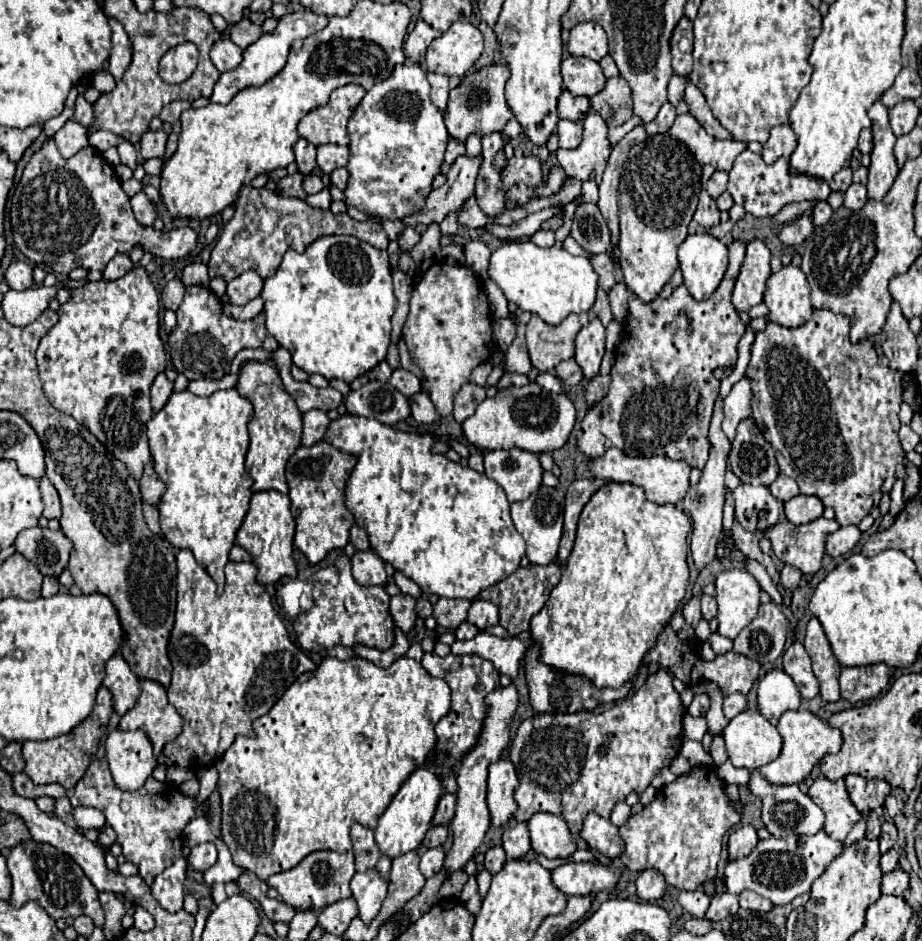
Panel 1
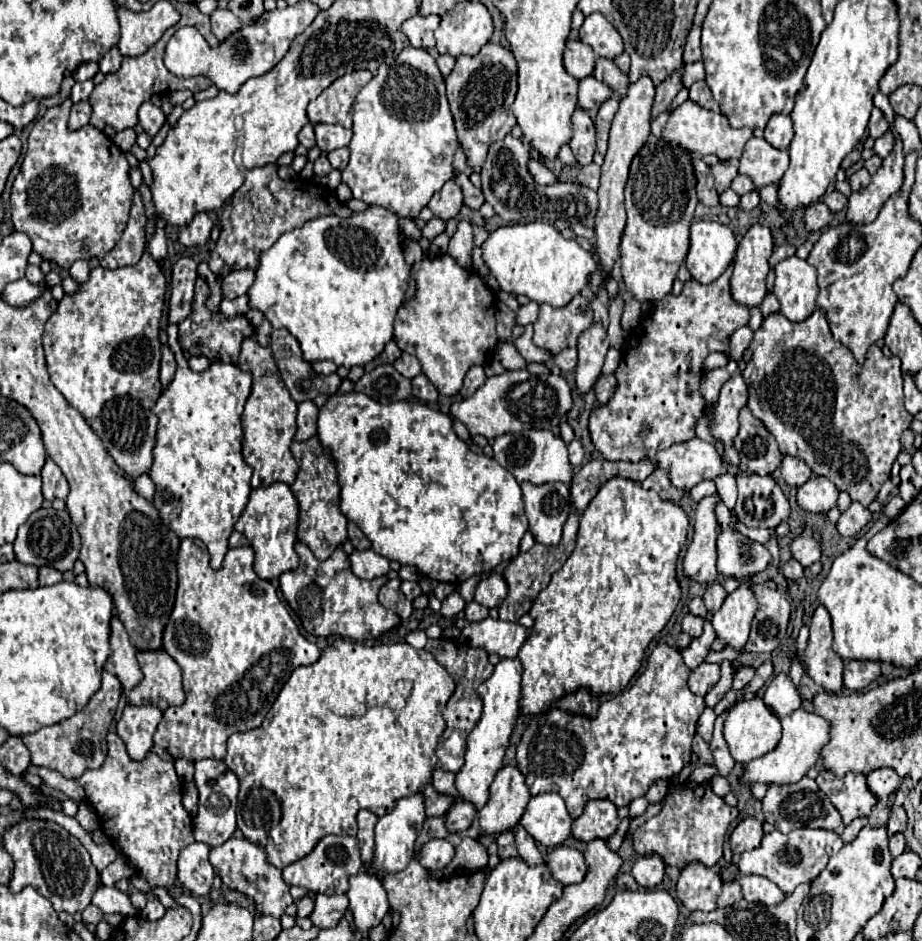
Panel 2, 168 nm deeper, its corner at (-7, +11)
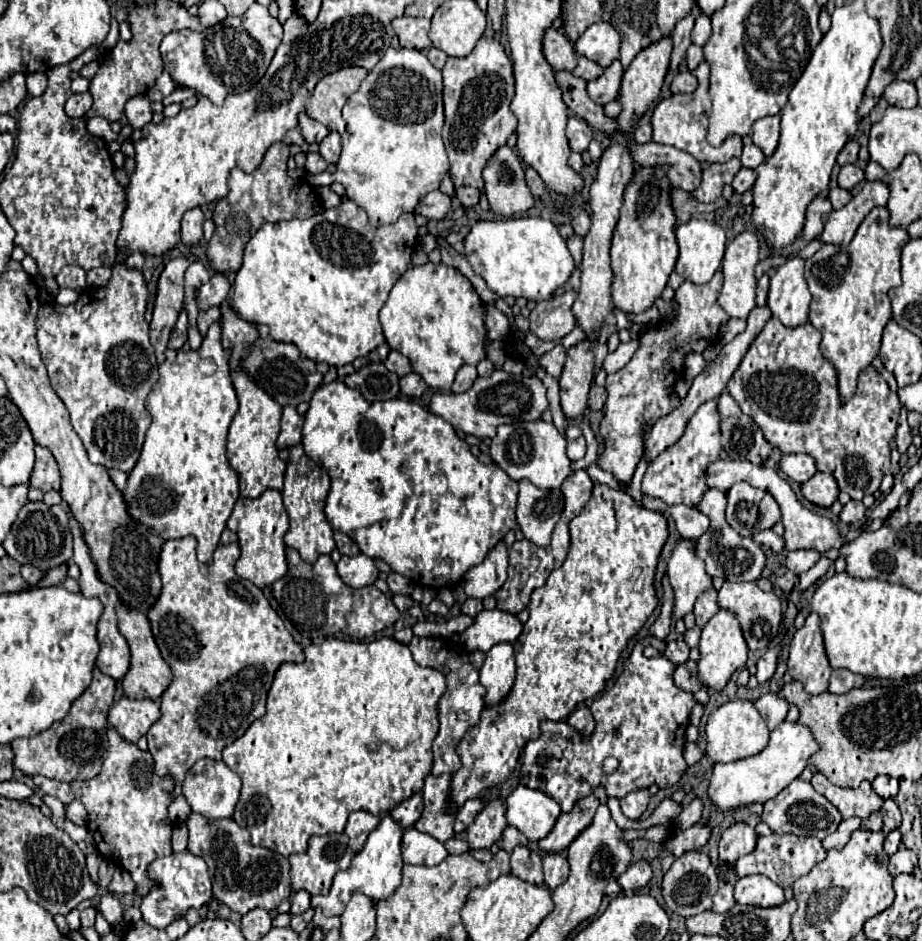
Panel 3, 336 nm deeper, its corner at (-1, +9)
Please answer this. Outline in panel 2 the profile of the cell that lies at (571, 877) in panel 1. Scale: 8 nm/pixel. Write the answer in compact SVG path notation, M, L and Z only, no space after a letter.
M555 847L549 855L547 855L547 867L551 871L551 875L561 883L561 885L573 885L573 883L581 883L585 873L587 873L587 865L585 865L585 857L581 851L571 849L571 847Z

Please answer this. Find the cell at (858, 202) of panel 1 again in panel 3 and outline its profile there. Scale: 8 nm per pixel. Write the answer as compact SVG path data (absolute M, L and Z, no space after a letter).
M843 165L839 171L839 187L841 189L853 189L863 179L865 179L863 169L859 169L855 165Z

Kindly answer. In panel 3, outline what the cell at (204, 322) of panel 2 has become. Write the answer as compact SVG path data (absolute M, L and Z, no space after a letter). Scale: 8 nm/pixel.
M183 309L179 313L179 321L171 333L171 339L169 339L169 347L171 349L181 349L187 341L187 331L189 331L189 319L187 319L187 311Z

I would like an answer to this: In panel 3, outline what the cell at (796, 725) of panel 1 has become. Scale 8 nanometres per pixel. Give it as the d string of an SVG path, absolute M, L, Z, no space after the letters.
M783 721L779 727L771 731L769 745L753 757L739 759L733 763L717 763L713 767L709 797L715 801L719 809L735 809L749 803L765 803L773 799L779 791L783 791L793 779L797 779L803 769L807 767L809 757L819 749L819 743L815 741L809 727L801 723L789 723Z

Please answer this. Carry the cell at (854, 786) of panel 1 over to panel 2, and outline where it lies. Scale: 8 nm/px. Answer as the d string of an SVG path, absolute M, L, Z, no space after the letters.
M875 769L867 775L867 785L877 797L887 797L899 789L901 777L893 769Z

